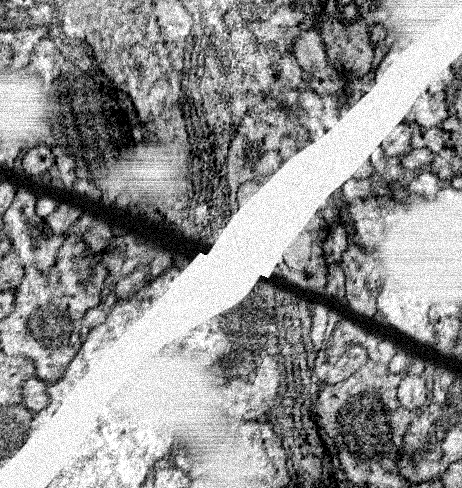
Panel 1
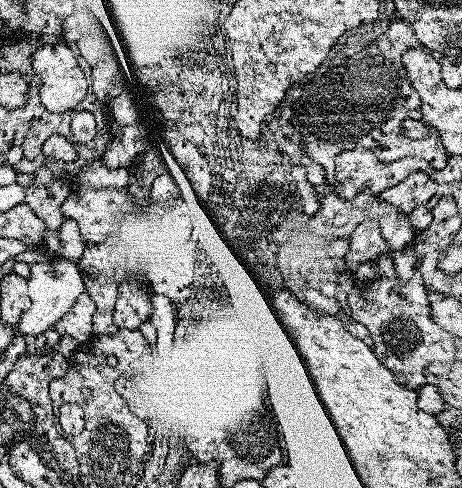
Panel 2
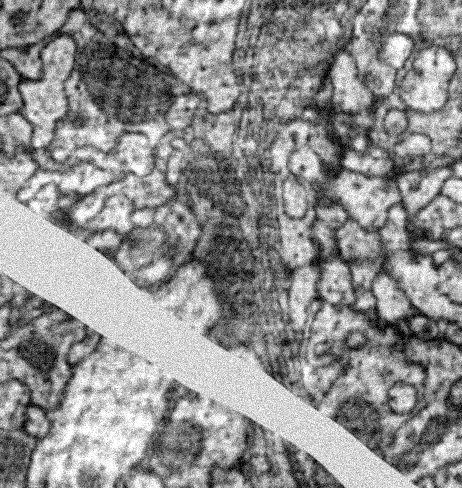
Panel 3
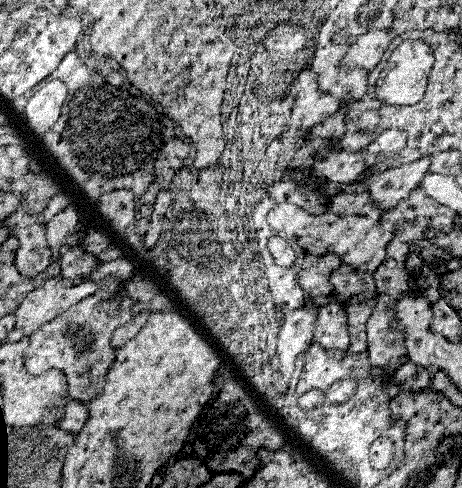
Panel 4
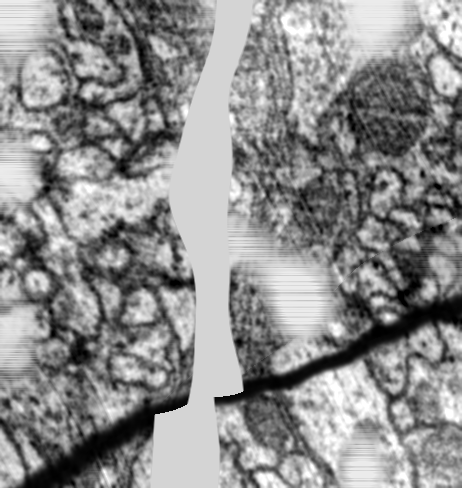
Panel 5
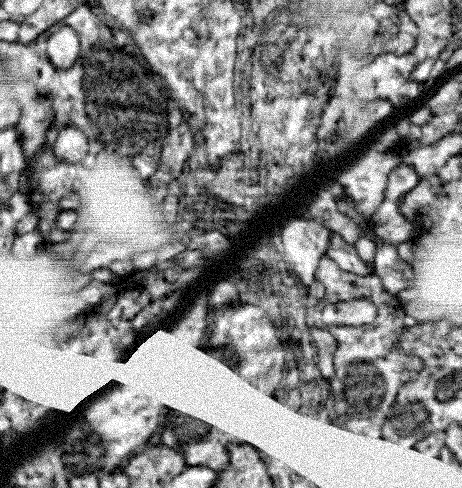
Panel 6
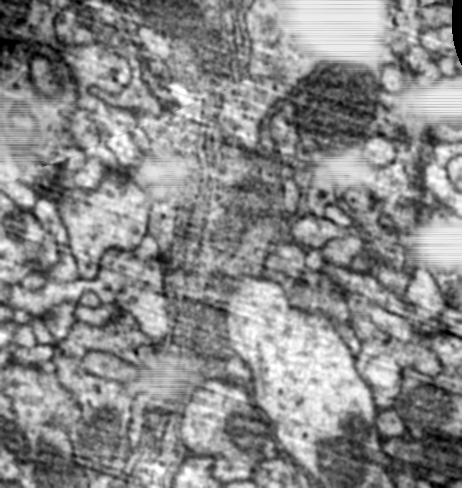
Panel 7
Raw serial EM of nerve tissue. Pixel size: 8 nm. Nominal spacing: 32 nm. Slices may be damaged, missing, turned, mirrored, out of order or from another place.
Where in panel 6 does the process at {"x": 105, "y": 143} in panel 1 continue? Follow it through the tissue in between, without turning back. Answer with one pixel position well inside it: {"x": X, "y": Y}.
{"x": 117, "y": 101}

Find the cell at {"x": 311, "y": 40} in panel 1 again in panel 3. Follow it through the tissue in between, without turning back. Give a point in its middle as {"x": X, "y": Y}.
{"x": 350, "y": 93}

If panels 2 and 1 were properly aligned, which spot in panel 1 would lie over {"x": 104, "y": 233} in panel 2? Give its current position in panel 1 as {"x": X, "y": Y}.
{"x": 361, "y": 246}

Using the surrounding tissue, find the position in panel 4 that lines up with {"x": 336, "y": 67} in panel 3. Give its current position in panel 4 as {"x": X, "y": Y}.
{"x": 296, "y": 82}

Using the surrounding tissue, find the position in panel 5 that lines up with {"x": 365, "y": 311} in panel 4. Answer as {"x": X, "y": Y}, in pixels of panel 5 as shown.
{"x": 99, "y": 284}

